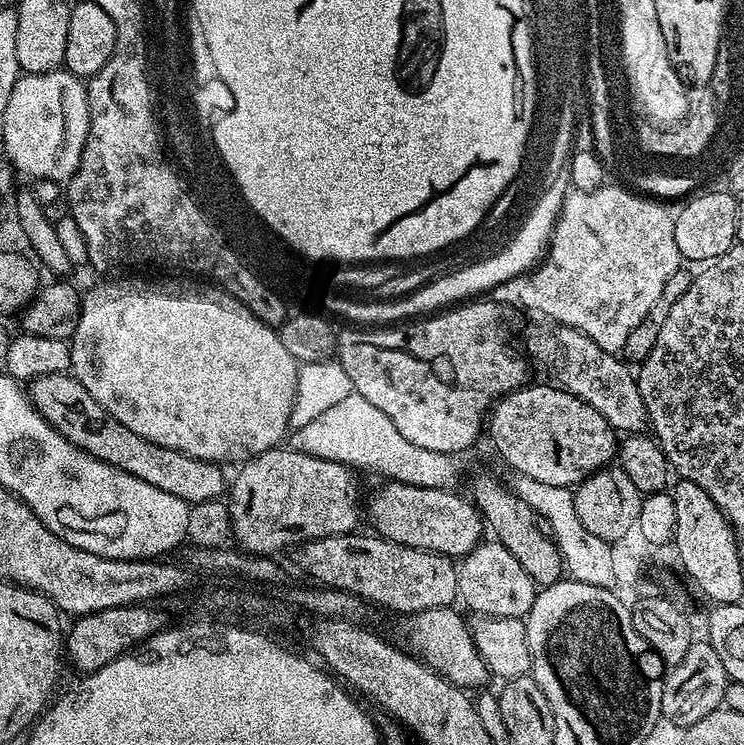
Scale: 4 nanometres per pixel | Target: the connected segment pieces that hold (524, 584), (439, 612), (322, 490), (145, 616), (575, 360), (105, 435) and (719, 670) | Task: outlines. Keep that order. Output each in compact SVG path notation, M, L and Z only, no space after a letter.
M481 542L473 552L463 557L458 564L458 596L466 607L476 616L519 616L527 617L530 606L534 606L534 598L538 585L532 581L530 574L522 570L520 563L506 550L506 546L495 542Z
M434 607L432 610L409 613L399 620L399 643L407 646L425 667L465 690L478 688L489 680L489 670L473 644L471 627L467 619L464 620L453 607Z
M277 446L266 450L262 454L258 454L253 460L245 460L239 465L236 477L231 477L230 487L226 492L226 503L229 510L229 518L231 520L231 535L234 537L235 543L239 545L243 551L251 552L254 556L270 556L275 557L276 552L280 552L283 548L287 550L295 549L297 544L304 544L307 540L317 540L318 538L326 538L327 536L342 536L352 534L357 531L356 523L362 520L362 492L360 496L360 484L356 481L357 473L349 468L346 464L339 464L333 460L326 458L314 458L310 454L302 454L295 452L294 449L287 446Z
M138 603L79 617L75 621L76 625L66 632L67 663L69 660L80 674L96 672L110 661L125 655L126 650L135 649L137 644L143 644L162 628L160 616L152 608L154 607Z
M564 324L545 325L532 329L524 340L523 347L529 359L545 368L565 392L594 407L606 418L613 431L622 434L644 432L648 426L648 412L633 369L615 353L602 350L588 335Z
M63 372L46 374L31 381L26 391L42 418L46 418L46 422L50 422L58 434L94 458L126 470L142 478L142 482L150 482L150 486L158 486L158 490L166 490L166 494L182 498L190 506L207 500L219 500L225 495L226 476L224 480L225 469L221 465L170 450L166 446L158 446L154 442L146 442L146 438L122 426L118 418L94 402L94 398L90 398L90 390L86 390L86 386L82 386L82 382L78 382L75 376Z
M693 642L690 650L686 650L686 658L667 669L662 690L661 717L665 721L677 724L677 729L688 728L694 722L698 722L698 718L706 718L706 714L723 705L724 691L728 683L726 670L723 669L714 646L708 642Z

